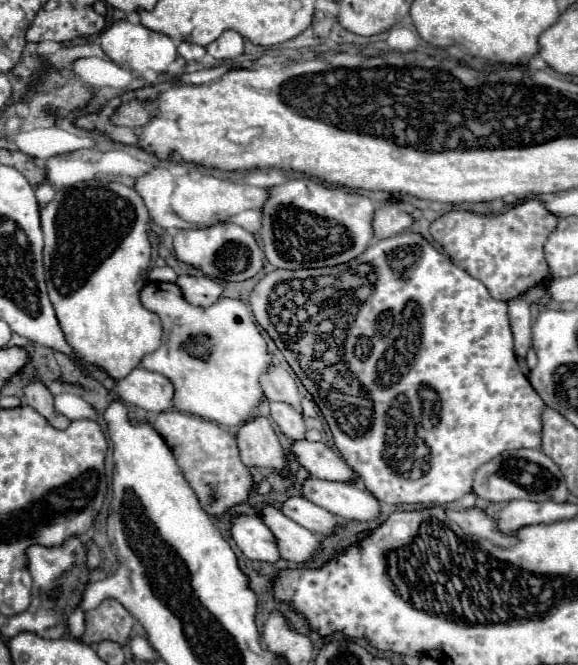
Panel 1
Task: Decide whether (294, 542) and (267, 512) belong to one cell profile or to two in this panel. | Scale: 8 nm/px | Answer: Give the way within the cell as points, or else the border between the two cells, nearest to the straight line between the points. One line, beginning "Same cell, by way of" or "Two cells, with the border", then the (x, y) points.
Same cell, by way of (275, 529)

